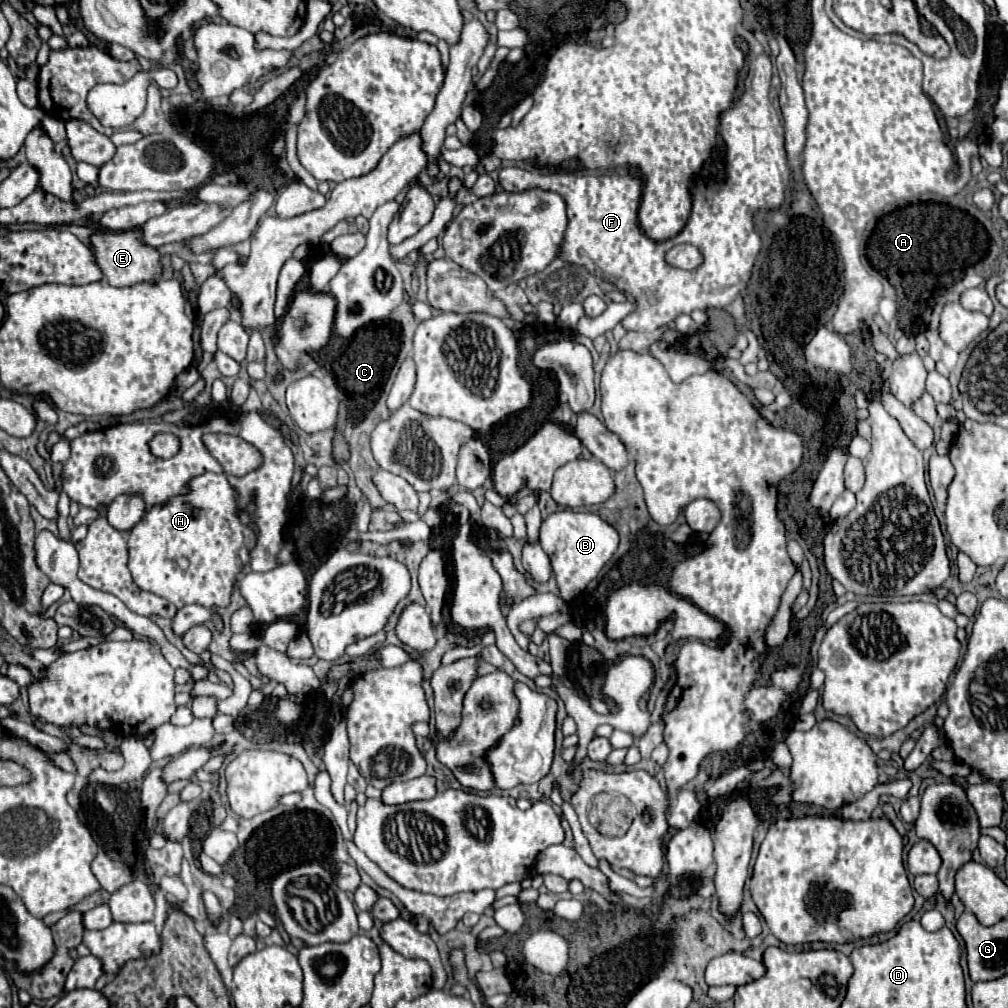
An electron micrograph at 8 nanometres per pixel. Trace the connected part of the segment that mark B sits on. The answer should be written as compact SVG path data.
M562 510L550 514L540 528L540 546L550 556L560 594L566 602L578 598L618 548L618 530L592 512Z

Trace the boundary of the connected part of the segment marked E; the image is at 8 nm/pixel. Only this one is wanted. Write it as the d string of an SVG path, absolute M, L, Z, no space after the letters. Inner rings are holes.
M104 228L94 230L90 234L90 248L94 252L94 262L100 266L102 274L110 286L126 288L126 286L134 286L140 282L156 284L162 278L162 262L160 262L162 256L160 256L158 248L144 242L142 228L122 230L122 232L112 232L112 230L104 230Z

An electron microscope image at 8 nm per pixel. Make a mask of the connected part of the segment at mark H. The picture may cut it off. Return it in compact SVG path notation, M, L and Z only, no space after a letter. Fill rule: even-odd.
M204 472L192 478L188 484L190 492L172 496L160 508L144 512L140 522L128 532L128 568L134 582L148 592L154 592L170 600L176 608L186 604L200 604L204 608L226 608L234 590L236 576L250 562L250 552L256 546L256 532L252 526L244 526L238 520L236 492L228 484L224 474Z

